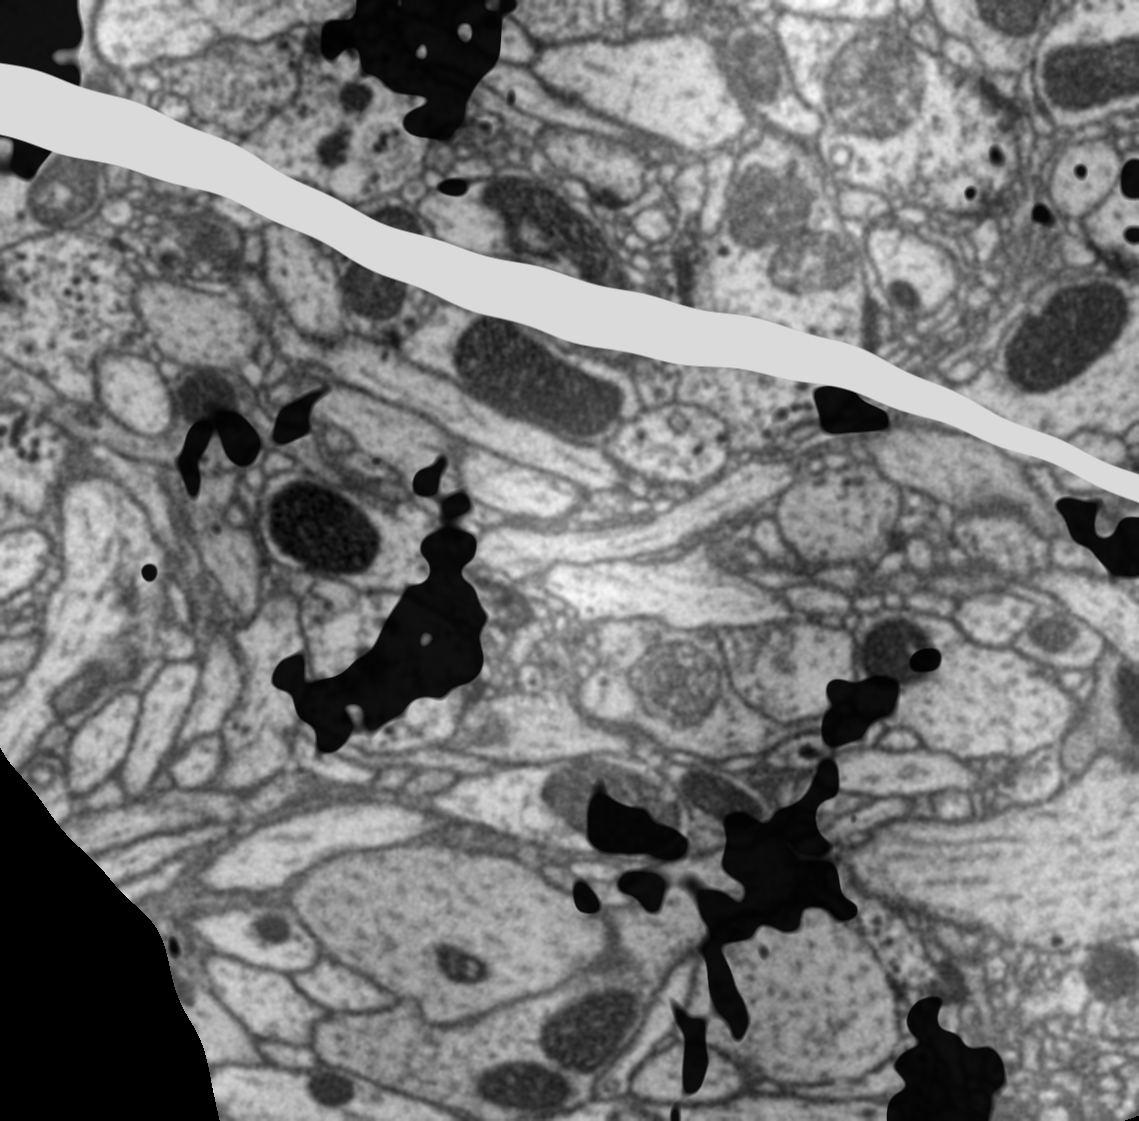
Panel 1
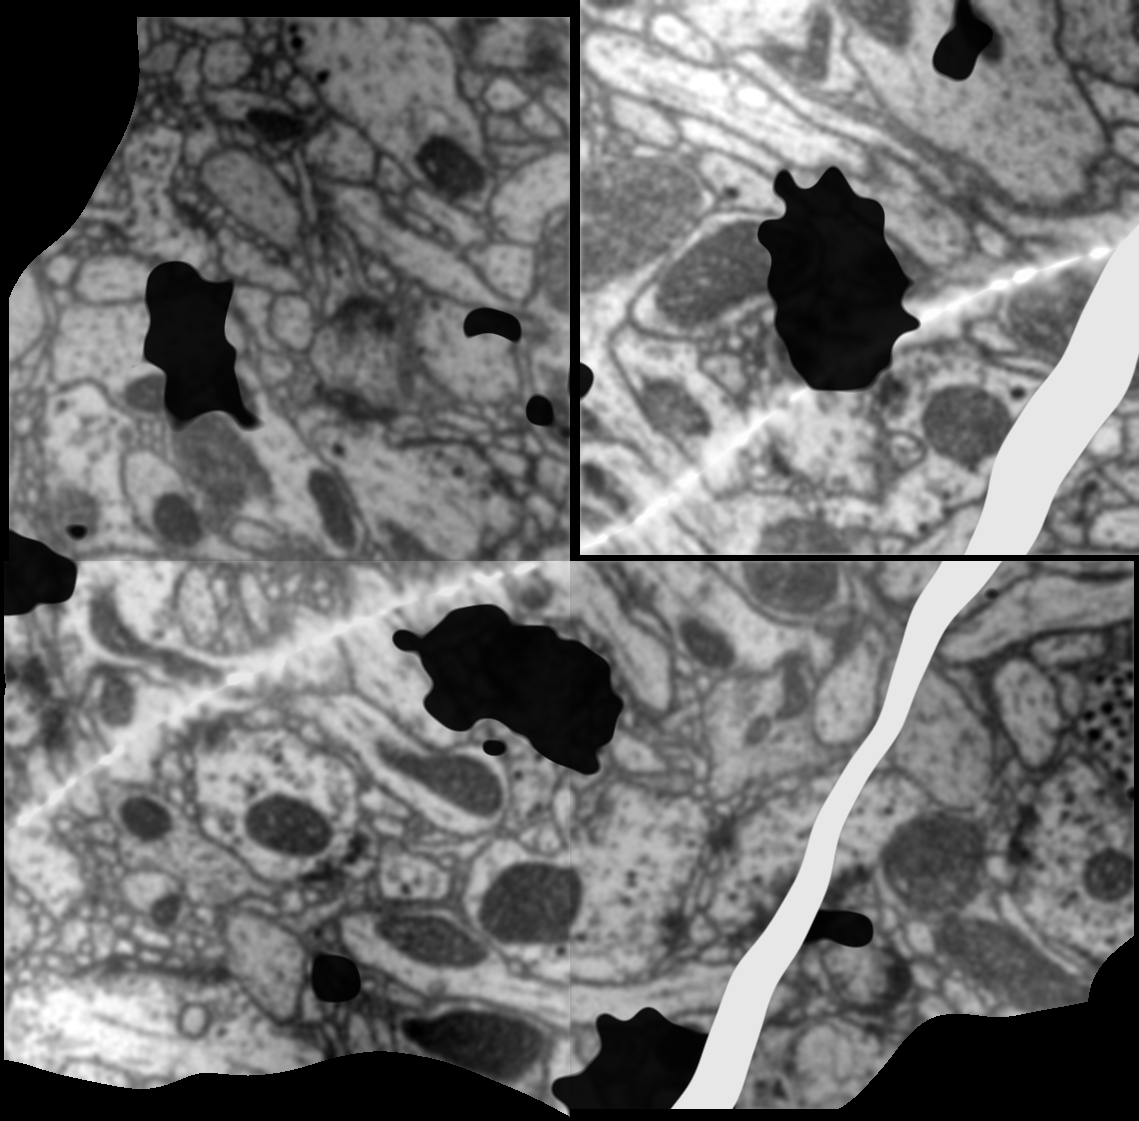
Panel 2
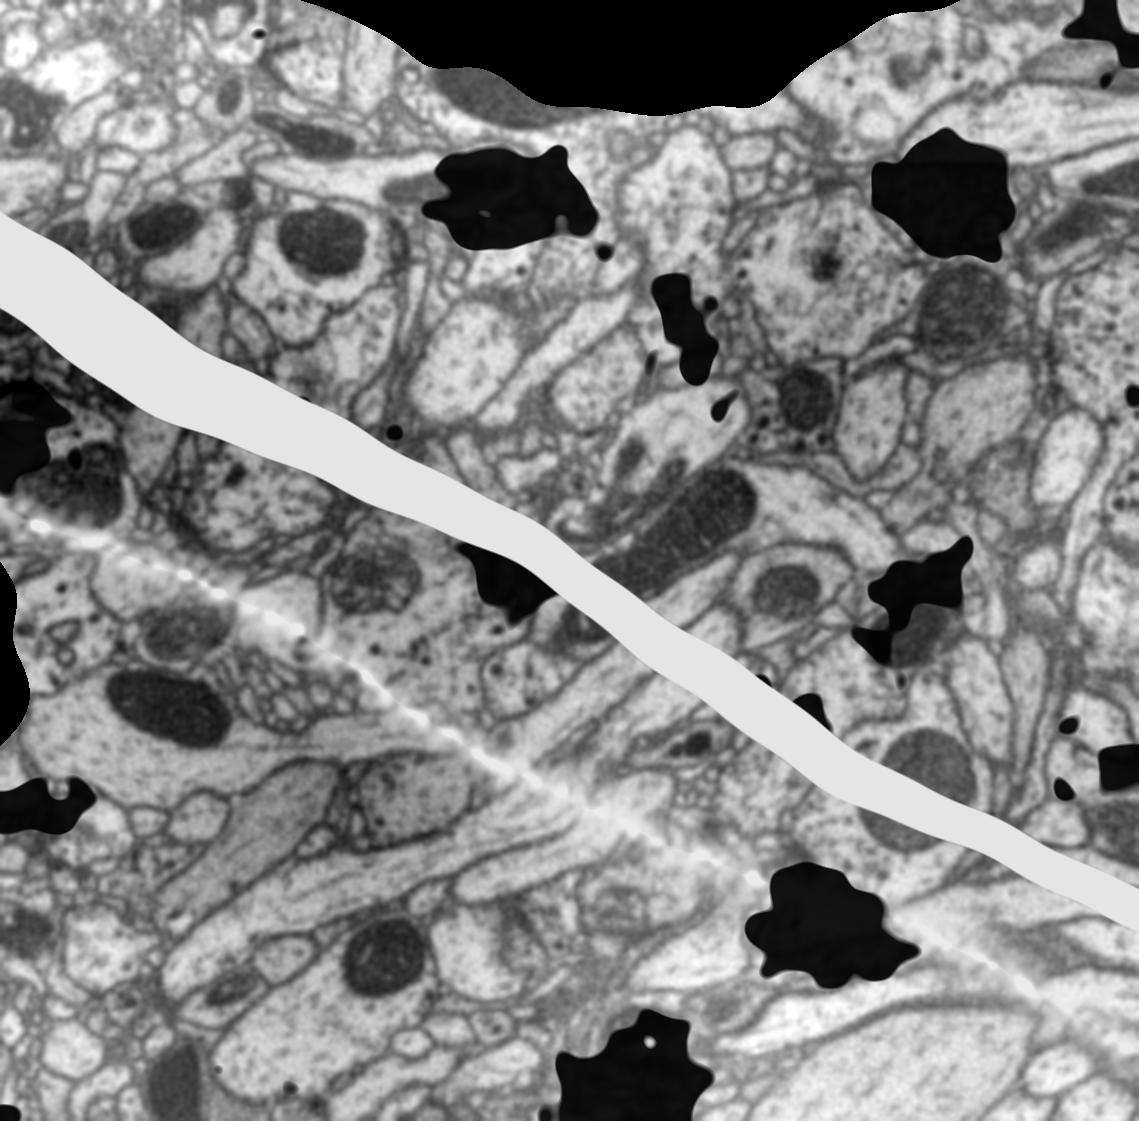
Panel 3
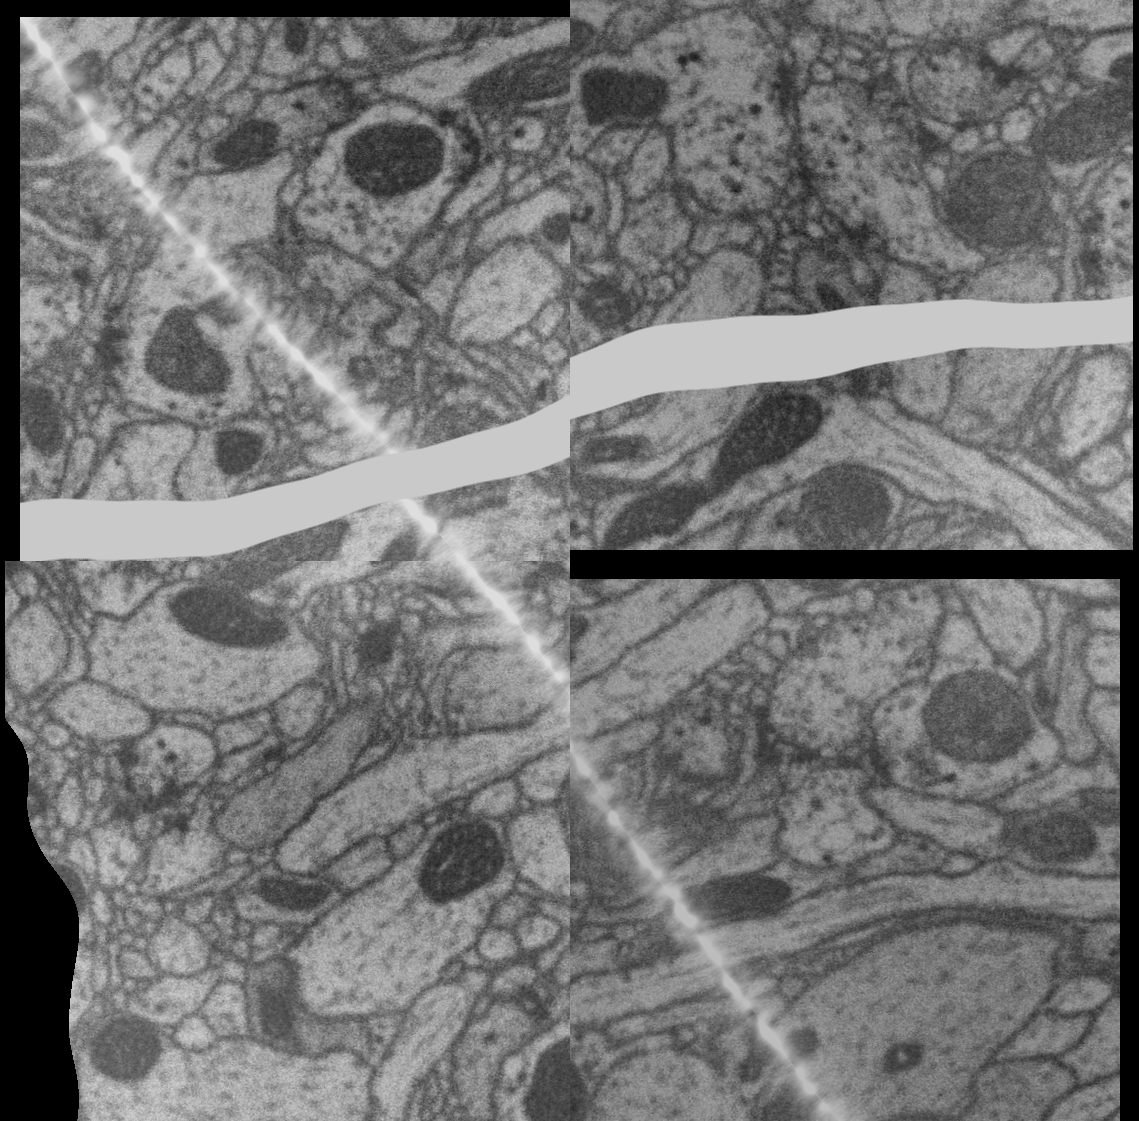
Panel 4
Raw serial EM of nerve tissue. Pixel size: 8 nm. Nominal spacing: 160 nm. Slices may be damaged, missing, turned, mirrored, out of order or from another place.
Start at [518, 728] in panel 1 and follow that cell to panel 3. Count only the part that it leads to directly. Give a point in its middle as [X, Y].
[713, 953]

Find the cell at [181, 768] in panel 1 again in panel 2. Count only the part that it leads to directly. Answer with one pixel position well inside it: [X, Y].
[989, 332]

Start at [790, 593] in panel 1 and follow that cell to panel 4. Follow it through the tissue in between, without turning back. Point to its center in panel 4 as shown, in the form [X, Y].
[503, 798]

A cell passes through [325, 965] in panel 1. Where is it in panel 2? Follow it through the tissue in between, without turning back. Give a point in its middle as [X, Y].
[1114, 103]

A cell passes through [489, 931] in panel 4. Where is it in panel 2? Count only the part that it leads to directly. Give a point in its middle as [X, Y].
[504, 94]

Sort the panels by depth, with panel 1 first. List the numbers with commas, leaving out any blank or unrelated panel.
1, 3, 4, 2

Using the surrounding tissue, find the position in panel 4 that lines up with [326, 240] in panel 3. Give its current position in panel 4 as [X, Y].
[404, 148]

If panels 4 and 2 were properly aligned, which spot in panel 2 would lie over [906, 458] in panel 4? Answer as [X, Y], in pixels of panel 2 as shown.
[850, 637]

